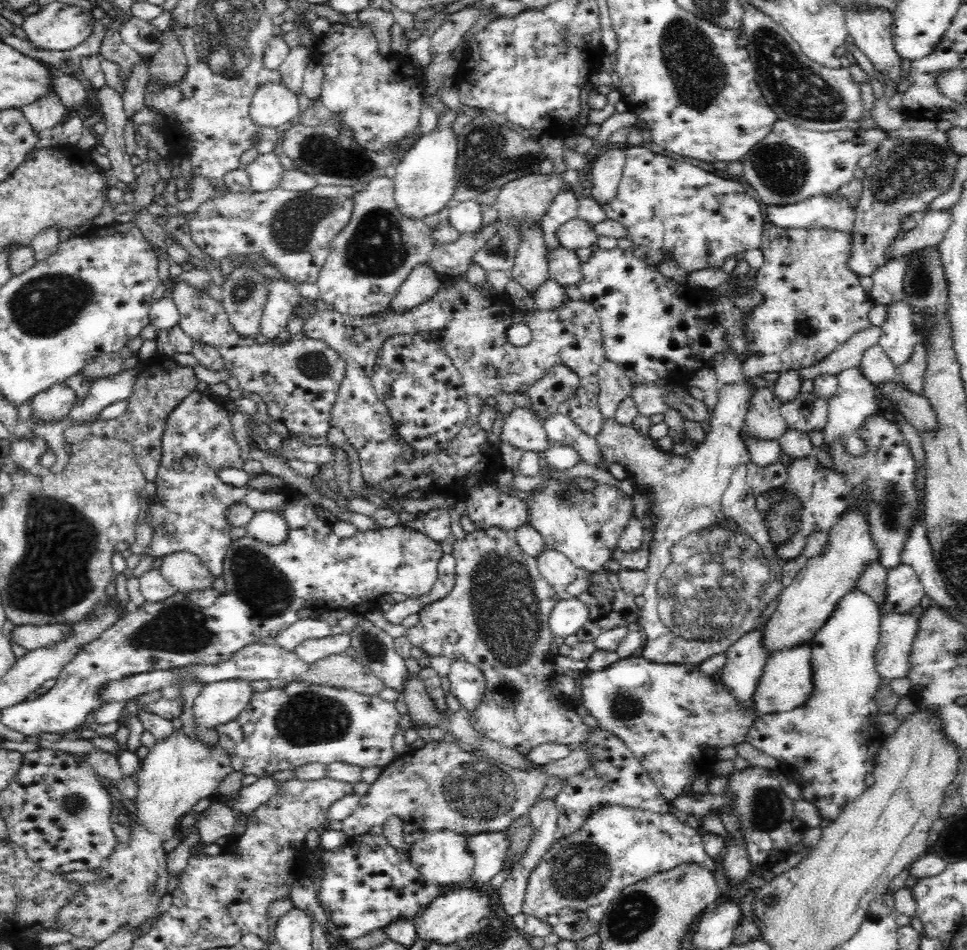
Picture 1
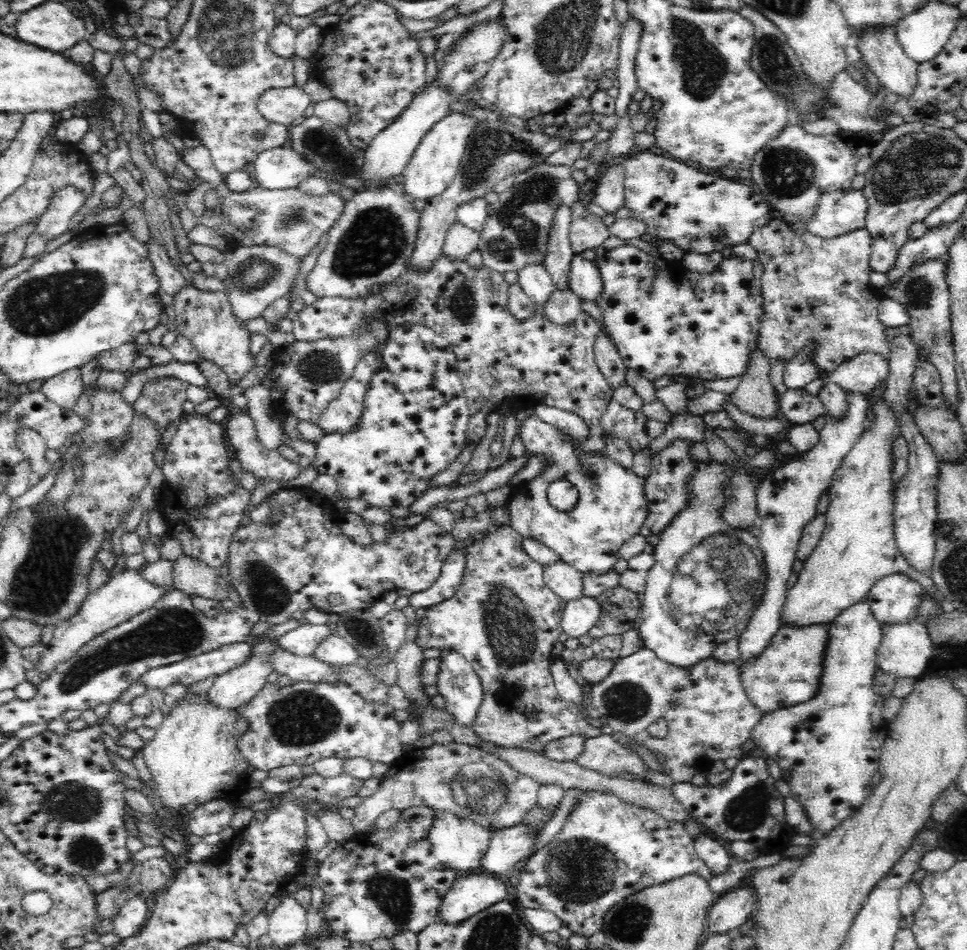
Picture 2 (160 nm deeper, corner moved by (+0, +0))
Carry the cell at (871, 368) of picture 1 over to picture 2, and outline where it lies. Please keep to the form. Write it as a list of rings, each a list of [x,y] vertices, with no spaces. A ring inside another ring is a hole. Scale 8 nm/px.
[[[862,352],[852,356],[850,360],[839,364],[833,371],[826,372],[826,379],[837,384],[846,393],[871,394],[878,384],[882,384],[889,375],[888,360],[875,352]]]

